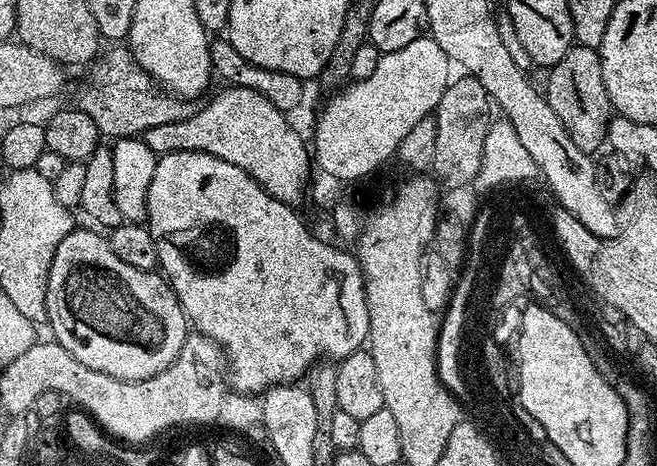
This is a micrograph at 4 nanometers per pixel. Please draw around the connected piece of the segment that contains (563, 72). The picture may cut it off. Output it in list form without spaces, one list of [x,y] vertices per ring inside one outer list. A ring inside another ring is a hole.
[[[573,43],[571,48],[562,54],[556,64],[551,65],[548,76],[546,95],[550,110],[562,118],[566,134],[574,138],[574,146],[589,154],[596,154],[605,147],[608,138],[608,124],[614,118],[614,109],[606,94],[606,82],[602,82],[602,62],[599,51]]]

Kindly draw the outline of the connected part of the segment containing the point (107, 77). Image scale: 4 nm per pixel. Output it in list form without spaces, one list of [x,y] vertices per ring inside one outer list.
[[[116,46],[112,53],[95,65],[96,69],[88,76],[88,81],[80,88],[78,106],[90,118],[94,118],[94,126],[98,126],[101,137],[123,138],[139,137],[150,126],[166,126],[166,122],[182,122],[182,118],[192,115],[191,103],[181,97],[165,92],[153,80],[152,75],[132,57],[132,50],[127,46]]]

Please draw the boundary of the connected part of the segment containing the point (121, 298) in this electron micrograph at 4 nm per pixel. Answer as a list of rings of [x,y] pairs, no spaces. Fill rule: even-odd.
[[[73,227],[54,254],[46,282],[47,327],[52,327],[56,335],[53,336],[55,343],[70,350],[70,354],[74,354],[82,366],[110,374],[110,378],[145,380],[166,370],[166,366],[178,358],[182,342],[186,342],[190,335],[190,321],[184,315],[184,308],[178,302],[174,290],[159,271],[138,270],[122,262],[122,258],[110,250],[107,235],[88,228]]]

